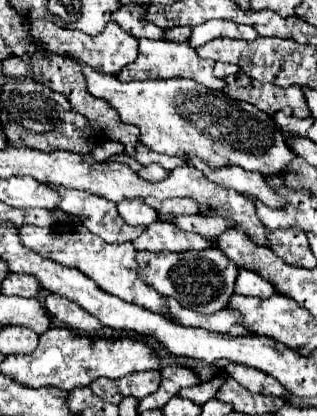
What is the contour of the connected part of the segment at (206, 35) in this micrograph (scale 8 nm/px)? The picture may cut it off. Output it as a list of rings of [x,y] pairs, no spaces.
[[[208,20],[192,30],[190,46],[198,48],[214,38],[236,38],[236,40],[254,40],[258,34],[250,26],[240,26],[230,20]]]

